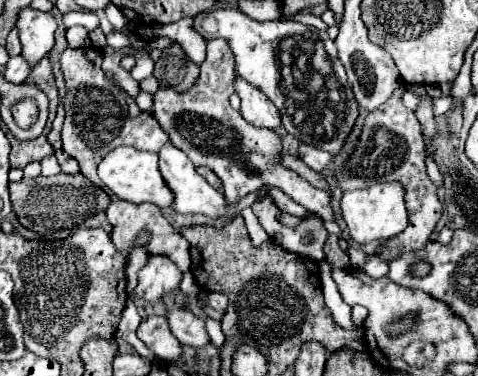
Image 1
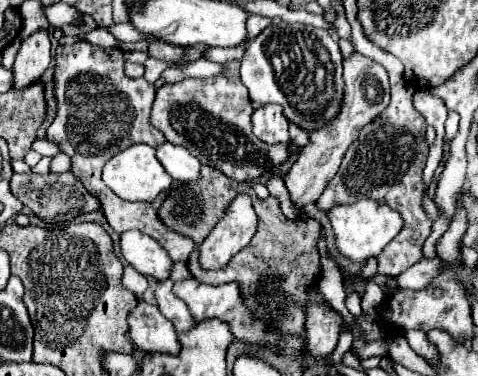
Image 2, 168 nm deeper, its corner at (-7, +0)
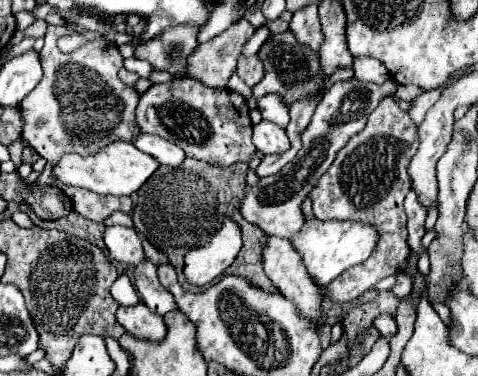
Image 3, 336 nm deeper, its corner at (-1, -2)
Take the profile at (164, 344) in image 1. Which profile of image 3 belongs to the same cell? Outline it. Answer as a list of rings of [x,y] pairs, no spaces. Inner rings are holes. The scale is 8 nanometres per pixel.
[[[138,302],[136,306],[120,306],[116,318],[130,334],[138,338],[162,340],[166,336],[166,326],[162,316],[150,312],[150,308],[146,308],[144,302]]]

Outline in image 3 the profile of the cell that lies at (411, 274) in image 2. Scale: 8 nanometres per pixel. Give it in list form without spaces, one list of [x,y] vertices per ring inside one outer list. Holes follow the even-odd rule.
[[[404,272],[398,274],[396,284],[392,287],[392,294],[394,294],[396,298],[404,298],[404,296],[408,296],[410,292],[412,292],[412,282],[410,282],[410,278],[408,278]]]

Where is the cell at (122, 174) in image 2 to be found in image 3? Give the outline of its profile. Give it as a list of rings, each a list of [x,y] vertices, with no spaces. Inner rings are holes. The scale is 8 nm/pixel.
[[[112,142],[102,148],[98,154],[80,156],[80,154],[66,154],[62,160],[52,168],[52,176],[66,184],[92,190],[96,194],[112,194],[112,196],[130,196],[136,192],[158,168],[160,164],[150,156],[140,152],[132,142]]]

